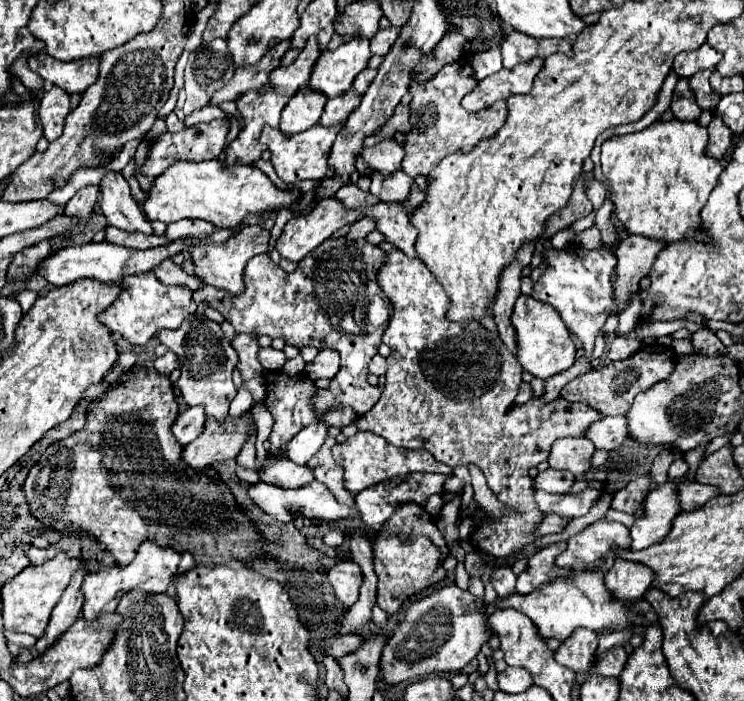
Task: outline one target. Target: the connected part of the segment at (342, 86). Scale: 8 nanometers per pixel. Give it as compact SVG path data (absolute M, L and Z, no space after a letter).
M351 39L347 43L343 43L341 47L333 49L333 51L323 51L319 61L315 63L313 67L313 73L311 73L311 79L309 79L309 85L313 89L319 89L323 91L329 99L331 97L337 97L341 95L343 91L347 91L351 85L353 85L353 79L367 67L371 59L371 51L369 51L369 39Z

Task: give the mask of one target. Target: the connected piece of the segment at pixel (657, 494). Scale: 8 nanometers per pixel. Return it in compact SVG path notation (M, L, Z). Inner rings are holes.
M683 479L667 481L665 485L659 485L655 491L647 495L645 501L645 515L635 519L635 525L631 527L631 547L645 549L653 543L659 543L667 537L671 531L671 523L679 513L679 499L677 499L677 485Z

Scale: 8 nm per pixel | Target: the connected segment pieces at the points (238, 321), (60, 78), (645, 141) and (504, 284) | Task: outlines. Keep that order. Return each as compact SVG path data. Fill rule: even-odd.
M331 237L325 241L325 255L301 259L295 273L285 273L267 253L261 253L245 265L245 291L241 295L229 295L217 287L203 285L193 293L193 301L217 309L237 333L269 335L273 339L283 337L285 343L299 349L305 345L337 349L341 355L337 383L319 389L313 397L313 405L319 415L337 405L349 405L355 413L363 415L381 395L379 387L367 381L367 365L379 351L391 315L391 303L377 283L377 271L385 259L387 253L365 239L349 241L345 237Z
M47 53L29 57L29 69L41 75L51 85L61 87L67 93L83 93L99 75L99 59L85 57L77 61L57 61Z
M655 121L645 131L613 137L603 143L601 149L601 169L607 179L613 215L621 221L621 227L629 235L643 235L647 239L655 239L661 243L677 243L683 239L709 241L701 229L699 213L709 199L709 193L719 183L719 175L723 171L723 163L705 155L707 145L707 129L697 125L695 121Z
M525 243L525 247L521 247L521 251L517 251L517 259L513 259L513 263L509 267L505 267L505 271L501 273L501 291L497 293L497 299L493 303L493 319L495 319L499 335L509 351L515 351L515 347L517 347L515 331L513 331L509 317L511 317L517 297L521 295L521 291L519 291L521 267L527 267L531 263L533 251L535 251L535 243Z

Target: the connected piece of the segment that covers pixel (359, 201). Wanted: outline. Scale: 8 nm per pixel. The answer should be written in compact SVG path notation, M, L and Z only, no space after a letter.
M353 183L343 185L343 187L337 191L335 199L339 199L339 201L341 201L341 203L343 203L347 209L371 207L371 205L377 205L377 203L379 203L379 199L377 199L375 195L361 191L361 189L359 189L357 185L353 185Z

